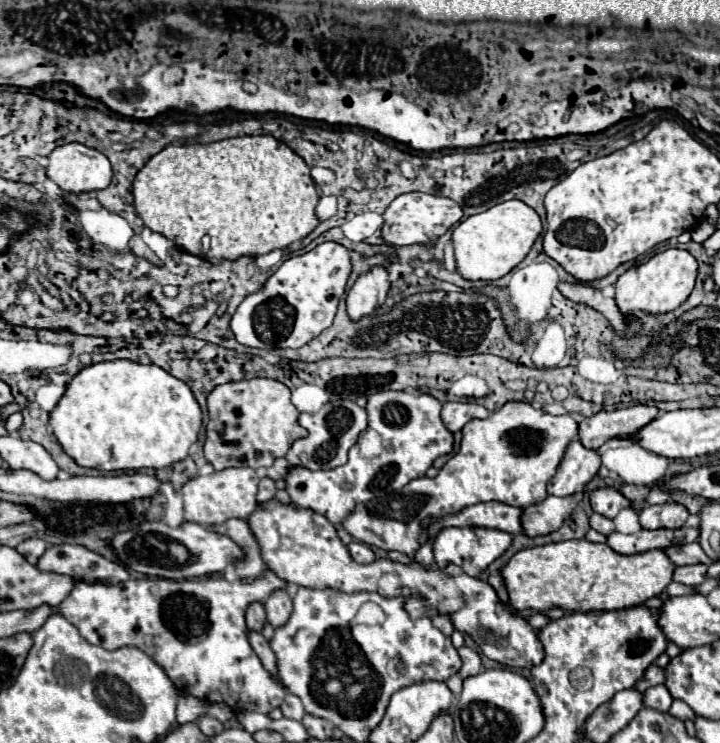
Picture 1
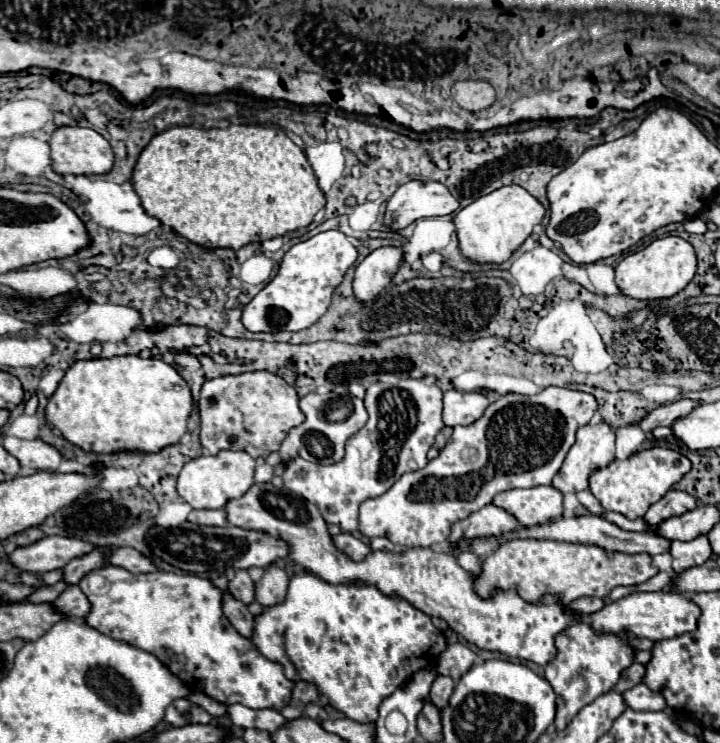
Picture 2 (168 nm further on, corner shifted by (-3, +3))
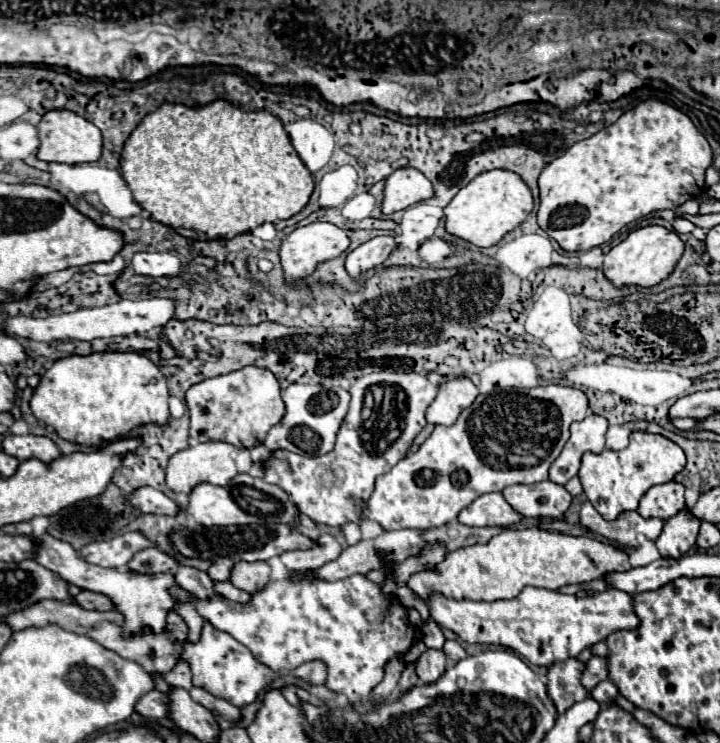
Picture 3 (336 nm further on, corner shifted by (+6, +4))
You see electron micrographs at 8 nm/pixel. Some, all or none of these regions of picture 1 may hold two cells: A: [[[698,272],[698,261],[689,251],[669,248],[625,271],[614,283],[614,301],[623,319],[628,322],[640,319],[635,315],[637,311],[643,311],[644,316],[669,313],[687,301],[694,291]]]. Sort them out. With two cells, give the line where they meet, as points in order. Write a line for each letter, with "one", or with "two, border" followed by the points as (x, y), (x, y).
A: one

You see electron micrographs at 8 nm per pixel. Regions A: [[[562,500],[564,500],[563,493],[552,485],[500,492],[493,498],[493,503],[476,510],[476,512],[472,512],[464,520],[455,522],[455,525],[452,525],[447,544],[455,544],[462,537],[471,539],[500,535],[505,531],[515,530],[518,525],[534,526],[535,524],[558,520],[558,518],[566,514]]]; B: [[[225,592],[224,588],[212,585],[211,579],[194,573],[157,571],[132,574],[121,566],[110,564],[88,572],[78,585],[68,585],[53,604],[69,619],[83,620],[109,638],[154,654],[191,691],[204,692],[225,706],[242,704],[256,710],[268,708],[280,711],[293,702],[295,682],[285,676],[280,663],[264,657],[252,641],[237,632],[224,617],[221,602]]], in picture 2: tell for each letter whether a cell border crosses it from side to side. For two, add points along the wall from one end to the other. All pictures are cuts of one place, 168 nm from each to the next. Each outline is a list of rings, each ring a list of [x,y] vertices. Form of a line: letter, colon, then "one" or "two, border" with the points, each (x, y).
A: two, border (492, 503), (503, 507), (519, 524)
B: two, border (78, 585), (90, 604), (90, 610), (84, 618), (85, 620)

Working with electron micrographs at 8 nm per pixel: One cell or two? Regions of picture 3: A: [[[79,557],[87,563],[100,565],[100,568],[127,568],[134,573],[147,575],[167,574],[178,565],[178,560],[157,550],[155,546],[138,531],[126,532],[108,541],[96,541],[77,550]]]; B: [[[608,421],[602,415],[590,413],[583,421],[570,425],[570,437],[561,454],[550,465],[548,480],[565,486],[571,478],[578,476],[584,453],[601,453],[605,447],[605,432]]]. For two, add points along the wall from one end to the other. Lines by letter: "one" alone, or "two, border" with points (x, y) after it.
A: two, border (152, 545), (141, 548), (126, 563), (125, 567)
B: one

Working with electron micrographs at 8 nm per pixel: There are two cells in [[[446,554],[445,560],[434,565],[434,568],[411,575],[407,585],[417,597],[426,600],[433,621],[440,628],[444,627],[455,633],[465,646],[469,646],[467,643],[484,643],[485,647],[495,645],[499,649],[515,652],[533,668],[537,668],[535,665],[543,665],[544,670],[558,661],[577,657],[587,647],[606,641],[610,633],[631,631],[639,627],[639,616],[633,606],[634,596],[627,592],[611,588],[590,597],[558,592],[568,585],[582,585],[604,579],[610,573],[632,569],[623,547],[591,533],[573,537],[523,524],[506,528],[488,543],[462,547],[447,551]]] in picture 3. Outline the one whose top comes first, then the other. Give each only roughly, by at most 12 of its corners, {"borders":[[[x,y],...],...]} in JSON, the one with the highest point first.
{"borders":[[[525,524],[410,576],[492,603],[632,569],[620,545]],[[527,586],[510,600],[433,592],[433,621],[544,670],[637,629],[633,597]]]}

